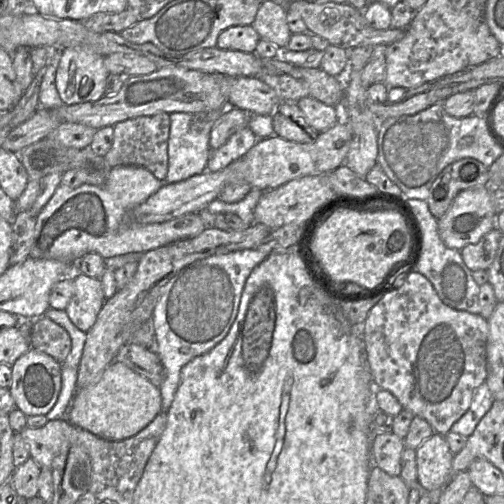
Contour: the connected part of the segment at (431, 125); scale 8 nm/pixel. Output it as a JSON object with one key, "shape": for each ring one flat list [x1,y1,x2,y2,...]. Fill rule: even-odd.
{"shape":[[436,103,413,115,384,120,378,125,377,164,403,193,402,200,426,201,429,189,451,163,473,158,489,168,503,154,494,142,480,115,455,118,447,114,443,103]]}

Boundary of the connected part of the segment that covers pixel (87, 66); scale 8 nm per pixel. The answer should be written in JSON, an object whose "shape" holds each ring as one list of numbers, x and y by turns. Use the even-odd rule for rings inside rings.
{"shape":[[80,47,66,48,56,70,56,89,66,106,95,102,105,96,108,75,104,57]]}

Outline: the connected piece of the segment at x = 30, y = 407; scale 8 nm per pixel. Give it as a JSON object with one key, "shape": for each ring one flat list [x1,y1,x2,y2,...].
{"shape":[[30,348,11,367,12,379,8,388,16,408,27,417,47,415,55,405,61,390,62,364,45,353]]}

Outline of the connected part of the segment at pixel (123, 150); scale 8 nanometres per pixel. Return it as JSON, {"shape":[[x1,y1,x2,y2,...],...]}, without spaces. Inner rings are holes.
{"shape":[[159,113,141,116,119,122,113,126,113,144,104,155,111,168,117,166,138,166,149,170,158,180,166,179,168,171,168,137,170,132,170,114]]}

